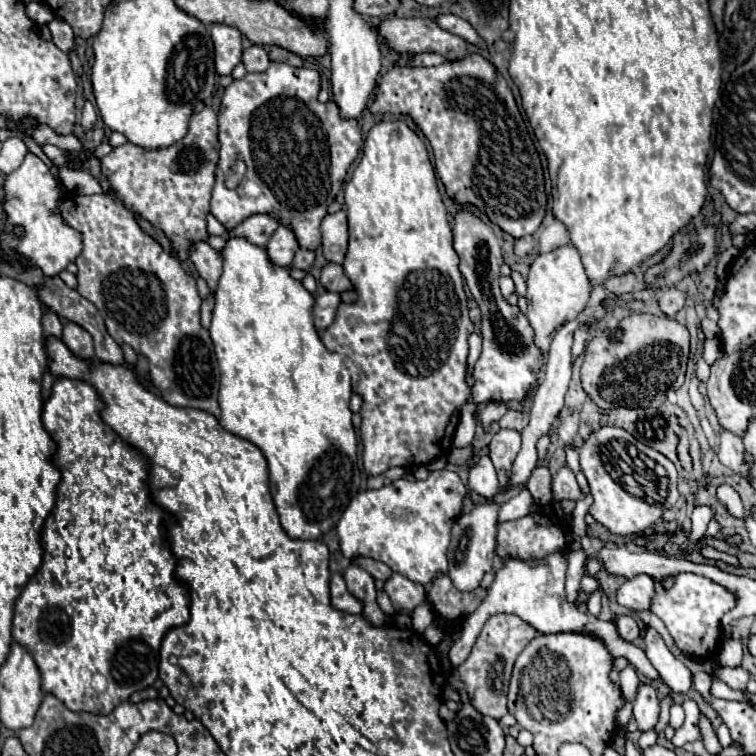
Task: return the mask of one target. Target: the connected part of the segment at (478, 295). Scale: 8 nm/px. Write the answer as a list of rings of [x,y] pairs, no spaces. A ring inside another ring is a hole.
[[[468,211],[454,217],[454,249],[460,257],[460,273],[482,311],[482,353],[474,363],[472,401],[480,403],[508,403],[532,399],[538,387],[538,375],[544,367],[544,355],[534,343],[534,329],[518,305],[510,305],[498,287],[500,265],[504,263],[502,251],[492,229]]]

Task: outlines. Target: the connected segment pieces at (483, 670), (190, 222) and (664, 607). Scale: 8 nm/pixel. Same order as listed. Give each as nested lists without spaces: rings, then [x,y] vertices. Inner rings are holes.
[[[498,613],[486,621],[482,633],[478,635],[478,639],[472,647],[472,653],[468,655],[468,659],[462,665],[456,667],[460,681],[468,687],[466,693],[476,711],[480,711],[482,715],[494,717],[494,719],[500,719],[508,713],[506,693],[508,693],[508,681],[512,675],[514,661],[516,661],[518,653],[526,647],[526,643],[530,643],[530,639],[534,639],[538,635],[540,635],[540,631],[534,631],[534,627],[530,627],[524,619],[518,619],[518,615]]]
[[[204,107],[200,113],[194,113],[190,117],[188,133],[180,143],[156,151],[146,151],[132,143],[124,143],[112,149],[106,157],[102,157],[100,165],[102,165],[102,173],[110,181],[110,191],[112,191],[110,195],[116,201],[120,201],[128,211],[132,211],[134,217],[150,221],[152,227],[160,229],[172,243],[172,253],[176,259],[186,261],[194,243],[208,241],[206,215],[210,211],[212,187],[216,181],[214,171],[218,167],[218,119],[212,107]]]
[[[680,573],[672,589],[664,589],[654,579],[654,597],[650,609],[664,621],[670,637],[674,639],[674,645],[692,659],[710,661],[716,655],[718,645],[722,641],[720,621],[724,613],[728,613],[734,607],[736,607],[736,595],[702,575]]]

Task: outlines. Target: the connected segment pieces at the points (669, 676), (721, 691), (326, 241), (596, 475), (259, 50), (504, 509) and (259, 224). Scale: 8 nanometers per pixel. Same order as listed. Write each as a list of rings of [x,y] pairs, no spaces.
[[[650,627],[650,633],[646,635],[644,641],[646,641],[646,649],[644,649],[646,657],[654,665],[654,669],[660,673],[664,683],[672,689],[672,693],[686,695],[692,687],[691,671],[670,653],[670,649],[666,647],[664,639],[660,637],[656,629]]]
[[[714,663],[714,671],[712,671],[712,687],[710,687],[710,695],[720,697],[720,699],[734,699],[734,701],[748,701],[746,693],[742,691],[732,691],[724,681],[718,679],[718,669],[720,665]]]
[[[340,209],[332,215],[326,215],[320,225],[322,231],[322,255],[326,261],[342,263],[348,249],[348,223],[346,211]]]
[[[600,427],[592,431],[590,437],[578,447],[580,467],[590,483],[590,493],[594,497],[590,505],[590,515],[604,525],[612,535],[636,535],[662,519],[666,509],[672,509],[678,501],[678,471],[670,459],[662,453],[646,447],[634,435],[622,427]]]
[[[250,45],[242,53],[242,63],[250,73],[260,73],[260,71],[266,71],[266,67],[270,65],[270,59],[268,59],[268,53],[264,47]]]
[[[524,487],[524,489],[520,489],[518,495],[514,495],[506,505],[500,507],[500,511],[498,511],[498,523],[524,517],[530,511],[530,505],[532,505],[532,495]]]
[[[252,215],[250,219],[242,221],[240,225],[236,225],[234,229],[228,231],[228,235],[234,235],[234,237],[244,237],[248,239],[250,243],[258,245],[258,247],[264,247],[270,239],[270,235],[278,229],[278,221],[268,217],[268,215]]]

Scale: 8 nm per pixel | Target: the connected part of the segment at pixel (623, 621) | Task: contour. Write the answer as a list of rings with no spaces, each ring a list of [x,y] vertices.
[[[626,613],[626,615],[618,617],[616,627],[618,627],[618,633],[620,633],[620,637],[622,637],[624,641],[630,641],[630,643],[632,643],[632,641],[640,635],[638,621],[636,621],[636,617],[634,617],[632,613]]]

